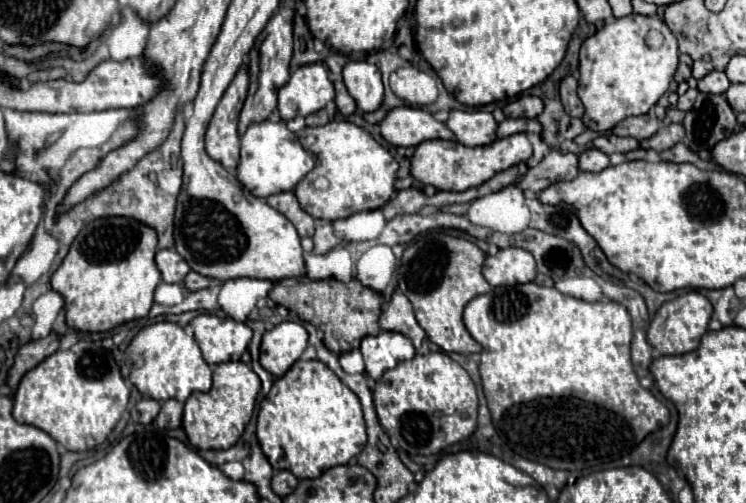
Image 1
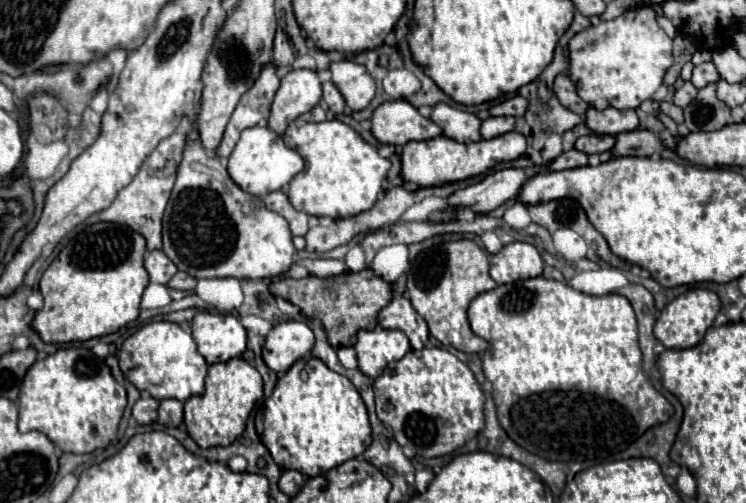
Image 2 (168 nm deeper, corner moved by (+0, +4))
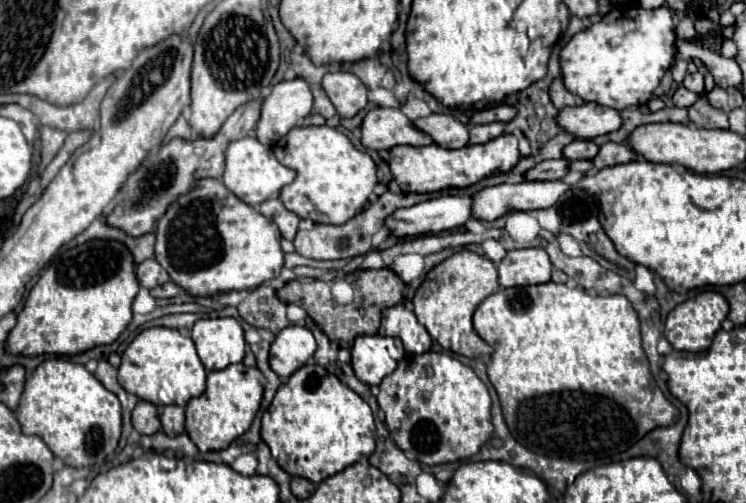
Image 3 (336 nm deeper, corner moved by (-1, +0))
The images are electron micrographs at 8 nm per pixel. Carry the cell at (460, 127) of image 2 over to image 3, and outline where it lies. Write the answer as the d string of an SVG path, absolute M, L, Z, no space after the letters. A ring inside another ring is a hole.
M430 114L414 120L414 126L432 136L442 148L464 148L470 140L468 128L452 114Z

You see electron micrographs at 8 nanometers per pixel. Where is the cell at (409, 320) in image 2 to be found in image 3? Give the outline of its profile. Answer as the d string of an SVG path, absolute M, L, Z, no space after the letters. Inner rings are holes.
M396 304L382 312L382 324L378 334L400 338L408 354L424 354L432 346L428 330L418 322L414 312L406 310L402 304Z

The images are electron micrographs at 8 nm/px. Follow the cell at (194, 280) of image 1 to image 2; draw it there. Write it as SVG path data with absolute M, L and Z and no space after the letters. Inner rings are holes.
M177 272L177 274L167 282L167 286L169 286L169 288L175 288L175 290L193 290L195 284L197 284L197 280L191 278L191 276L185 274L185 272Z

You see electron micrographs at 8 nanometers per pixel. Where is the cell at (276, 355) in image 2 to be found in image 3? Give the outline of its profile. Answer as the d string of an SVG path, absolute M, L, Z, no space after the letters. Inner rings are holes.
M292 324L276 334L270 346L270 368L280 376L288 378L300 366L304 366L316 352L316 340L306 326Z

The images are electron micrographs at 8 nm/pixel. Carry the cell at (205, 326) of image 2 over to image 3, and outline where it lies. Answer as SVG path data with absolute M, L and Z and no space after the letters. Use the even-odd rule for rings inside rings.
M200 318L192 328L192 340L206 370L242 362L246 352L242 326L234 318Z

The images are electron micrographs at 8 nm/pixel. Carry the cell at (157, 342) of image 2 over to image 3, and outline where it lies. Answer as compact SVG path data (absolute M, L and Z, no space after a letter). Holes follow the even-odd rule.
M146 328L142 330L122 354L118 368L118 382L130 394L156 406L178 404L186 406L188 400L200 396L206 388L206 368L202 366L192 338L182 336L172 328Z

